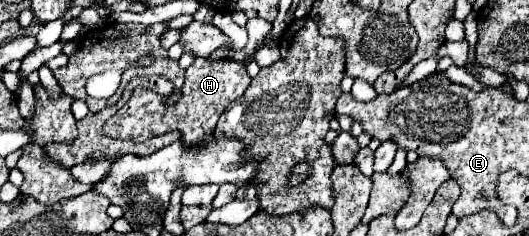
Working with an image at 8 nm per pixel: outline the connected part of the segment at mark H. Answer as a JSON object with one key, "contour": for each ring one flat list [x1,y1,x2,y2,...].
{"contour":[[195,58,195,62,185,70,185,82,183,82,183,94,177,104,167,104,164,96,150,89,135,88,129,102,119,110,111,120,105,122,103,132,113,140,133,140,133,142,145,142,147,138,153,138,157,134,165,134,169,130,179,130,181,140,189,146,201,142,205,136,211,136,215,130,215,124,219,116,225,112,225,108,237,100,247,86,251,84,251,78,243,64,233,62,229,58,225,60,207,60,207,58]]}

